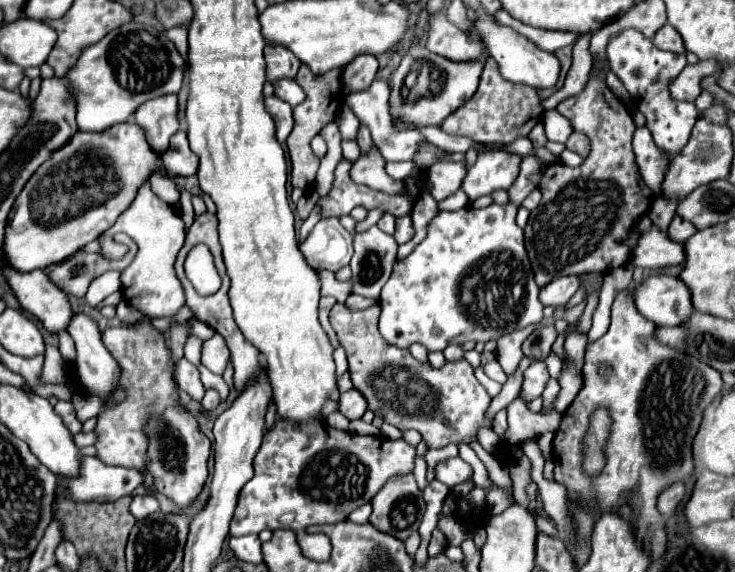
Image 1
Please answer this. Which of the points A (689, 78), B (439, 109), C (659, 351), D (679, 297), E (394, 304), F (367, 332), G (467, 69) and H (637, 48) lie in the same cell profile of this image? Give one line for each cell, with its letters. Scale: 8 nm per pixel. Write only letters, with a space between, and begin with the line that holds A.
A
B G
C
D
E
F
H

